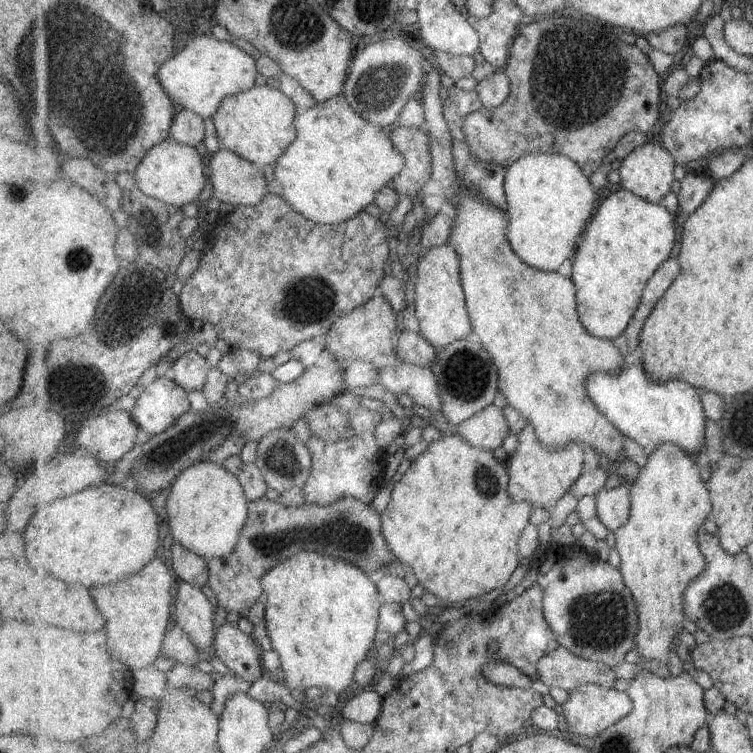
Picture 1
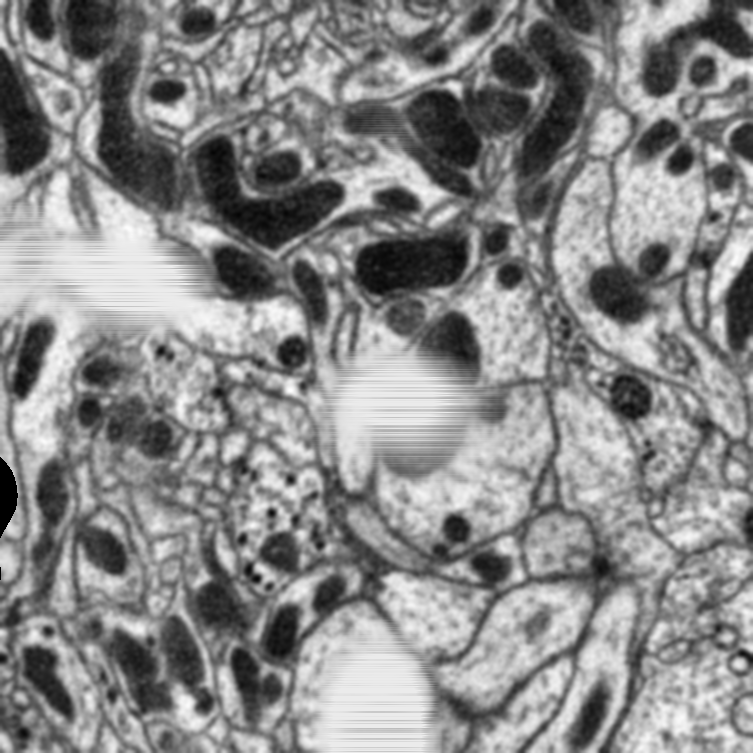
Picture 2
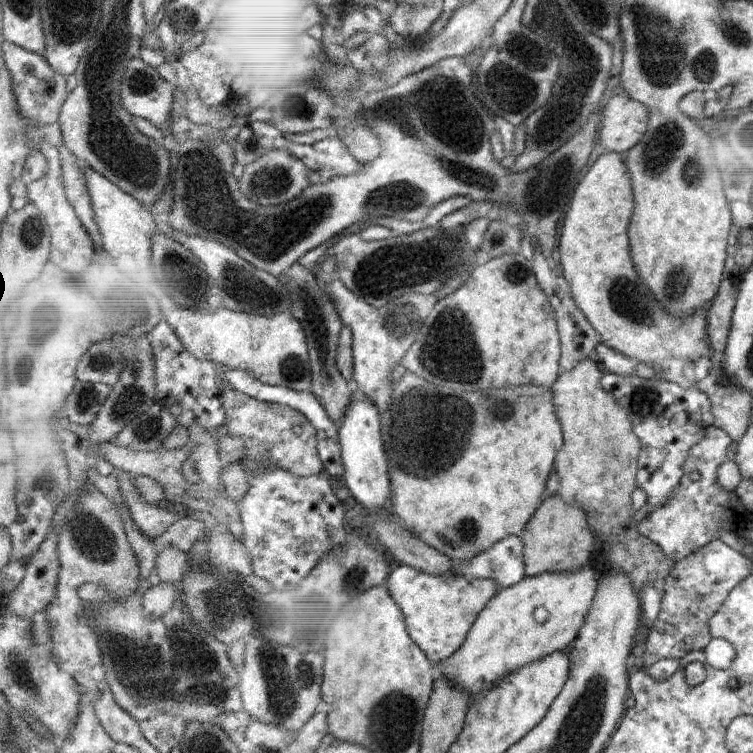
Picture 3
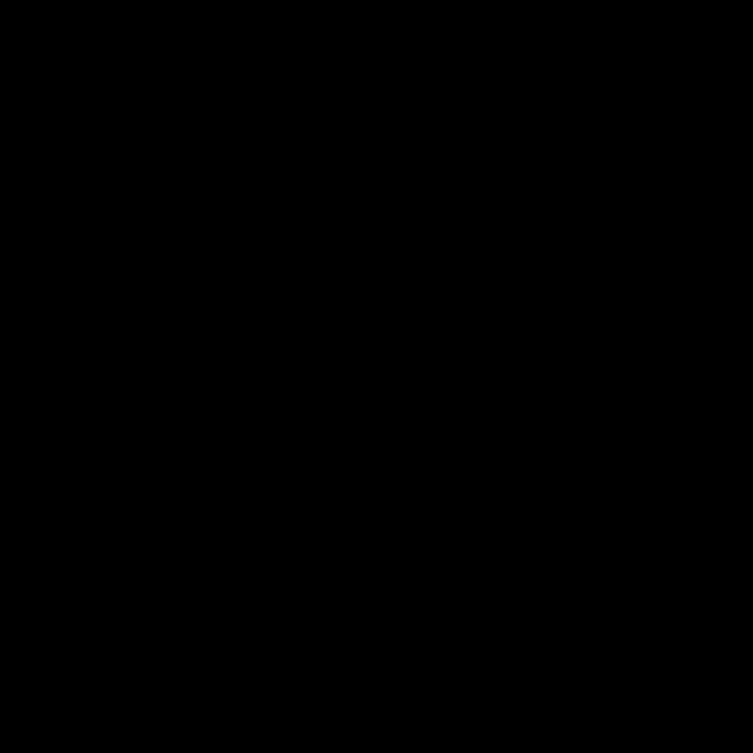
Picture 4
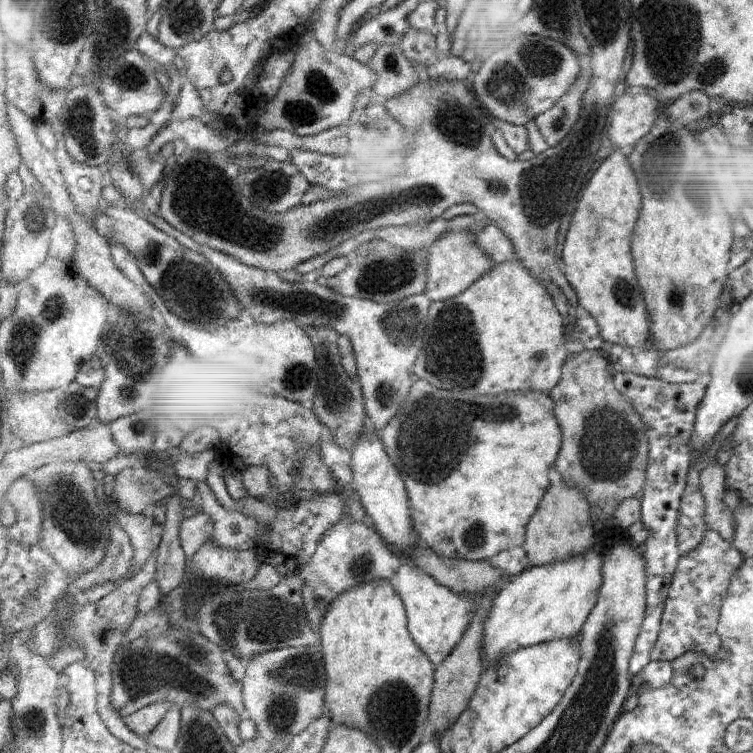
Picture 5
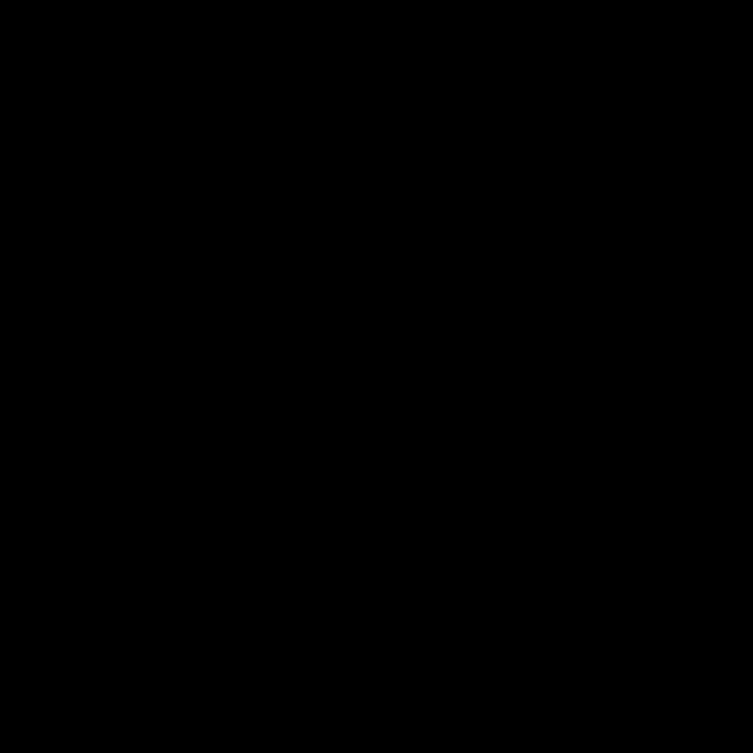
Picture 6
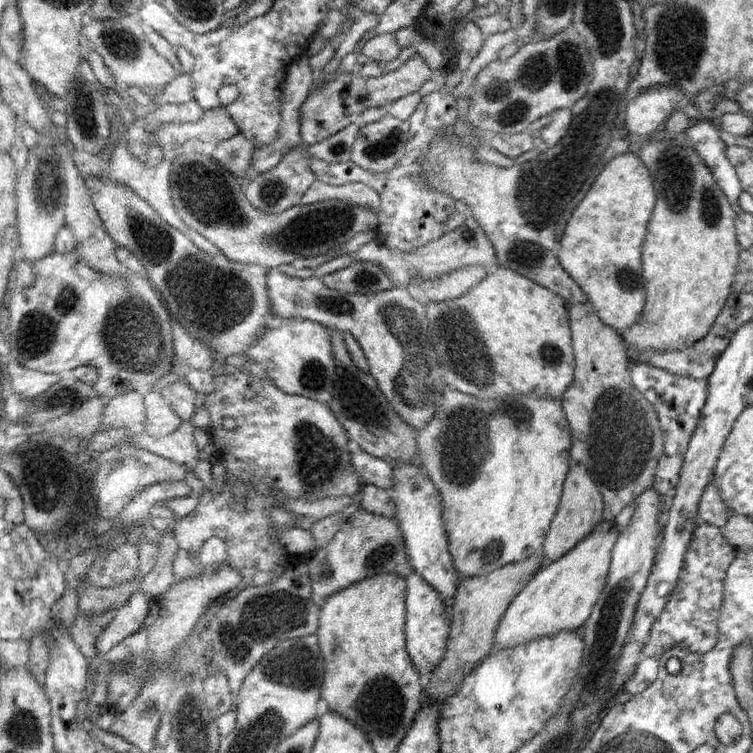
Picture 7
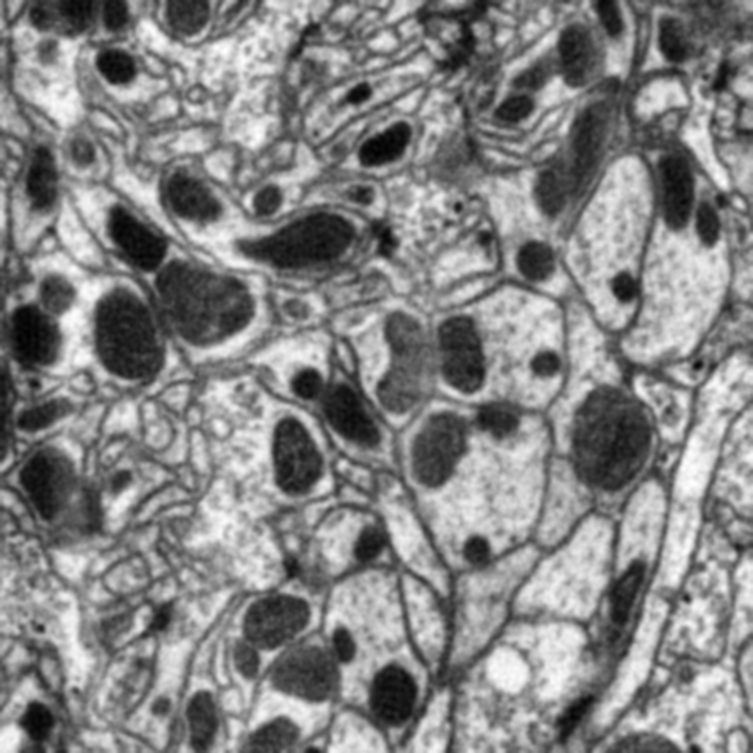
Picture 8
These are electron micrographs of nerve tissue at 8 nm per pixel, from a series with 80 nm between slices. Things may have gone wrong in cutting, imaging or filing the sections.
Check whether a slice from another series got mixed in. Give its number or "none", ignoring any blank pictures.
1

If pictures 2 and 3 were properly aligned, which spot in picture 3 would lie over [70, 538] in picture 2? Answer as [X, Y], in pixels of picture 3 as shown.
[61, 526]

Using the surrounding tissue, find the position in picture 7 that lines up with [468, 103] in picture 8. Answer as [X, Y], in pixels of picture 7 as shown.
[459, 109]

